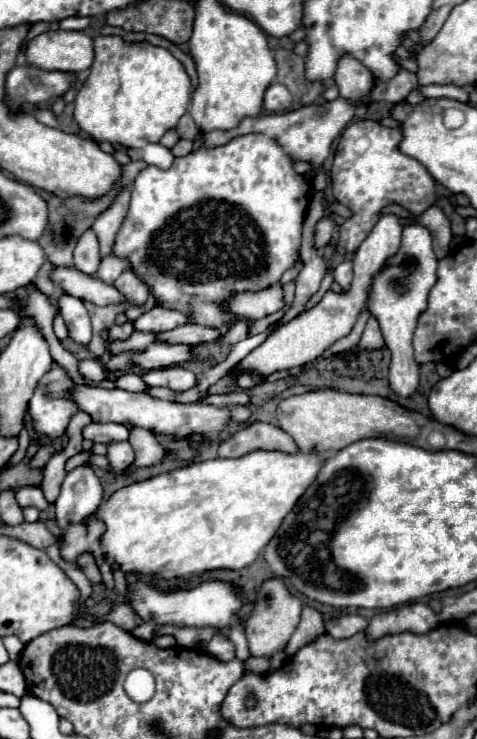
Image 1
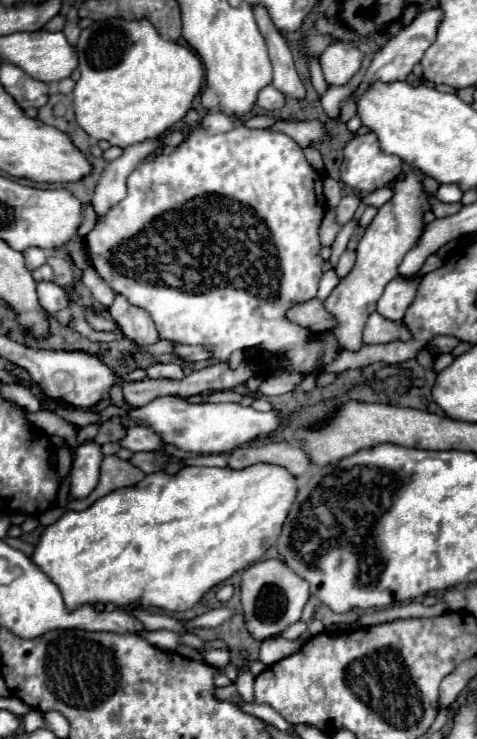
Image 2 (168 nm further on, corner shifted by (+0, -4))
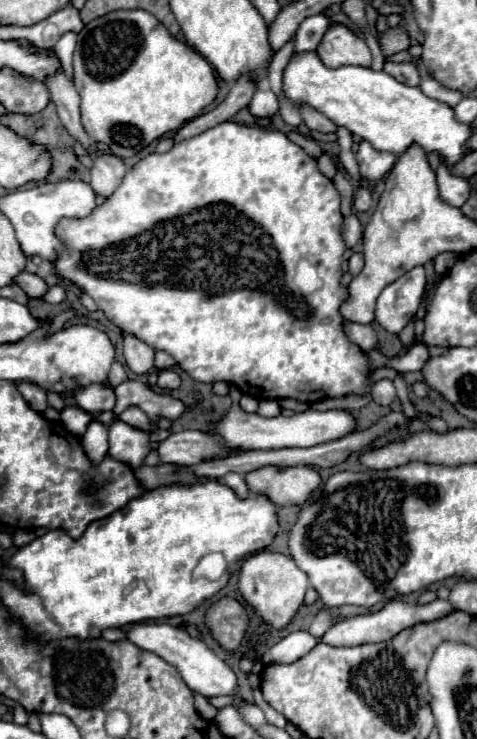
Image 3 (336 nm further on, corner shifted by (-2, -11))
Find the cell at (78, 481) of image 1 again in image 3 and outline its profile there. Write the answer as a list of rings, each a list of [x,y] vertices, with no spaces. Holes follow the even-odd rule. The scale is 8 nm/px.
[[[93,420],[87,426],[87,430],[85,430],[83,438],[81,438],[81,444],[83,444],[83,448],[85,448],[85,452],[87,452],[87,456],[89,456],[91,462],[97,464],[107,454],[107,450],[109,450],[107,436],[109,436],[109,426],[107,424]]]

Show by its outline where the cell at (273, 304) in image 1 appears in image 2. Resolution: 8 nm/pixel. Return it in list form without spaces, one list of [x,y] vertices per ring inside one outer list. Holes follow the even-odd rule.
[[[311,299],[305,303],[293,303],[287,309],[289,321],[307,327],[307,329],[315,329],[315,331],[323,331],[323,329],[331,329],[333,327],[333,317],[325,311],[323,303],[319,299]]]

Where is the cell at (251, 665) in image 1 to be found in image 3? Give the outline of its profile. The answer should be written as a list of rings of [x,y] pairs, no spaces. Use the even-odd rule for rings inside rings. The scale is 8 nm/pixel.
[[[291,632],[279,644],[271,646],[261,656],[261,662],[263,664],[275,664],[275,662],[277,664],[289,664],[289,662],[295,662],[301,656],[305,656],[317,642],[319,642],[319,638],[313,638],[309,632]]]

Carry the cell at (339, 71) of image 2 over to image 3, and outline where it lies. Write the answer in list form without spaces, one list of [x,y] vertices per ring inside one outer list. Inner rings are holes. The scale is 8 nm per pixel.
[[[333,22],[323,34],[317,54],[327,68],[341,66],[371,66],[371,52],[365,40],[341,22]]]

